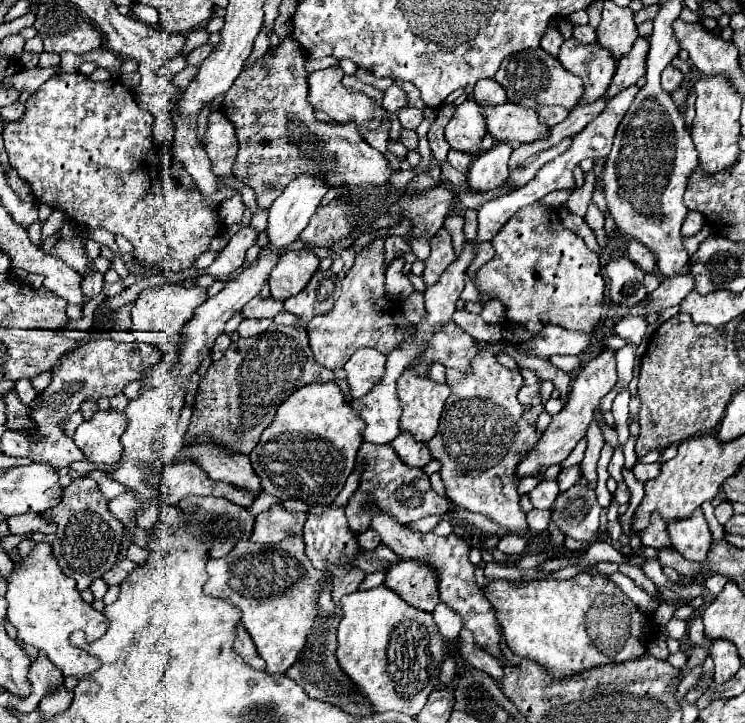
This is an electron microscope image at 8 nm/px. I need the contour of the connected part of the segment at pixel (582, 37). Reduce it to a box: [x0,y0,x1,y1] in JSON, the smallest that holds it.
[574,26,596,44]

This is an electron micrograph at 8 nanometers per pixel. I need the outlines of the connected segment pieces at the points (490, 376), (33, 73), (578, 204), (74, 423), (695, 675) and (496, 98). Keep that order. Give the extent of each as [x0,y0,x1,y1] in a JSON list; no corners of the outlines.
[[428,352,542,534],[10,66,60,92],[566,169,594,216],[62,410,84,434],[676,665,702,700],[474,78,508,106]]

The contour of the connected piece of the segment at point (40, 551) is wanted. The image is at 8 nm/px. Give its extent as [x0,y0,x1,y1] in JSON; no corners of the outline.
[6,542,106,678]

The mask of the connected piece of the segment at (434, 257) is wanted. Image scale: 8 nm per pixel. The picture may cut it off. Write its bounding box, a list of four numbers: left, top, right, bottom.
[422,228,456,286]

